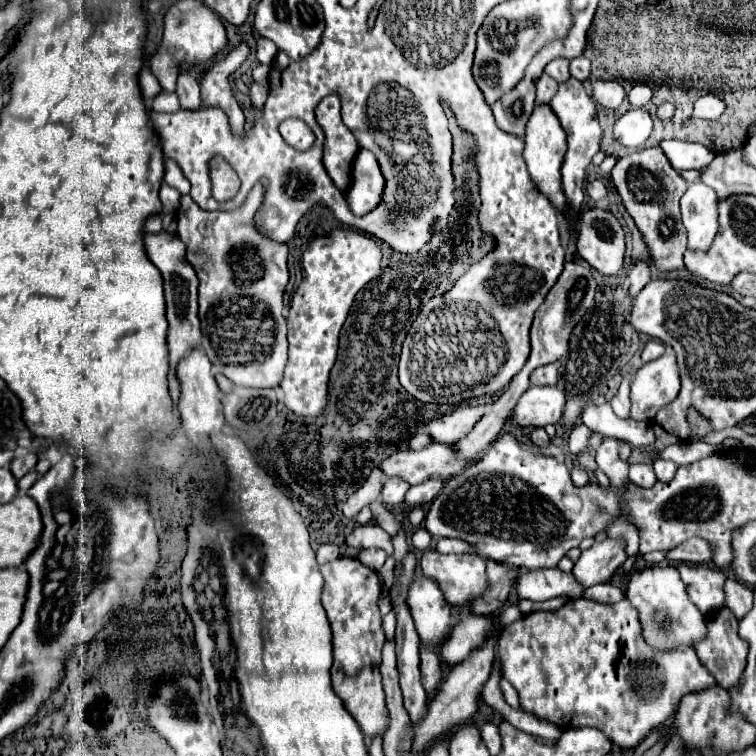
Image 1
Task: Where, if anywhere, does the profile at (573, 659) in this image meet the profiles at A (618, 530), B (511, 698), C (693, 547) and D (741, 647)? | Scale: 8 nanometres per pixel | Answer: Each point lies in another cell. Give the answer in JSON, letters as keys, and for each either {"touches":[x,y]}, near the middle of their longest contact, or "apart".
{"A":"apart","B":{"touches":[515,690]},"C":"apart","D":{"touches":[704,665]}}

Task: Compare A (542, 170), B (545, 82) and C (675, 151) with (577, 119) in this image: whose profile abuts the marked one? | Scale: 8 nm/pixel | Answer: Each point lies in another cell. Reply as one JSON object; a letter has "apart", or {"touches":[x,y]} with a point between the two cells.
{"A":{"touches":[564,157]},"B":{"touches":[555,94]},"C":"apart"}

